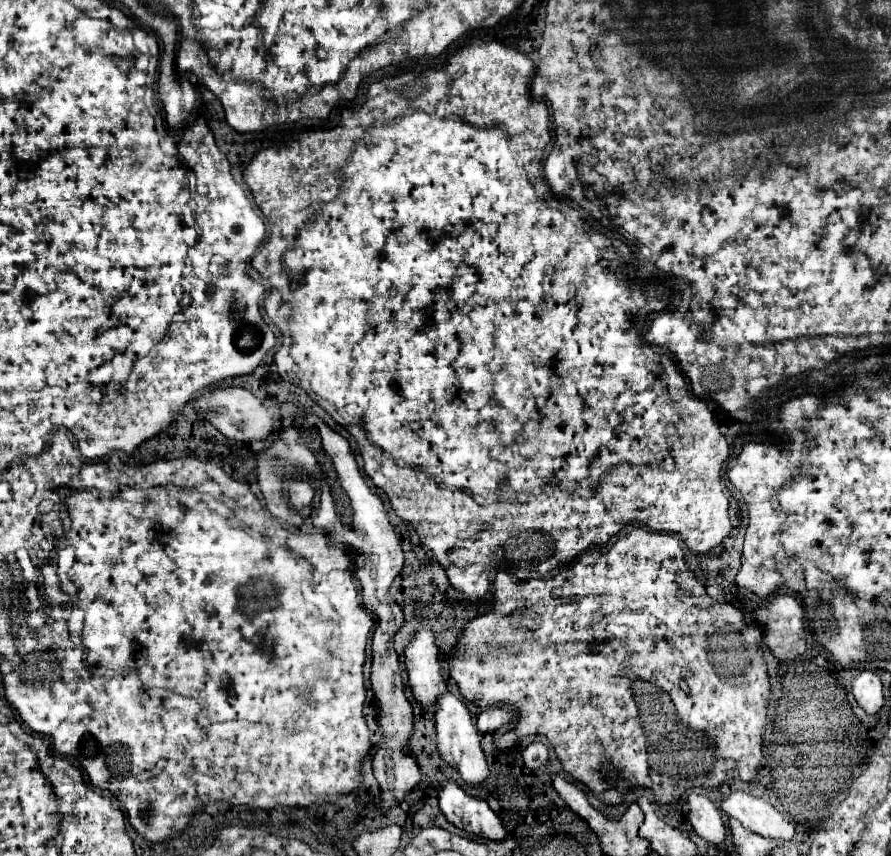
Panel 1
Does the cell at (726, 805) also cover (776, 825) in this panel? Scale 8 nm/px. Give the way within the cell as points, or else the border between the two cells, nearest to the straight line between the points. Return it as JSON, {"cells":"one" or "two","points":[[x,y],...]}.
{"cells":"one","points":[[736,811]]}

